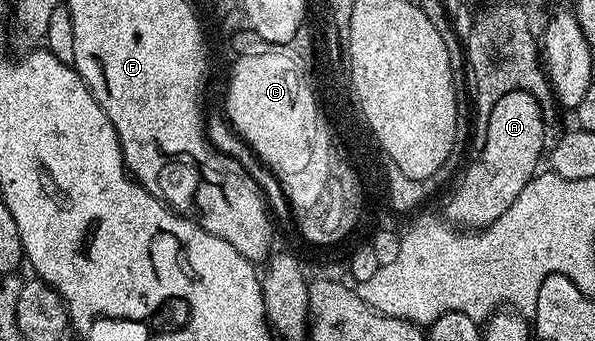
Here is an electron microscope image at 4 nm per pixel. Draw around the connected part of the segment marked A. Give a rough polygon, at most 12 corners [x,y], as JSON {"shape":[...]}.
{"shape":[[502,94],[484,149],[444,208],[464,230],[502,218],[541,167],[544,115]]}

